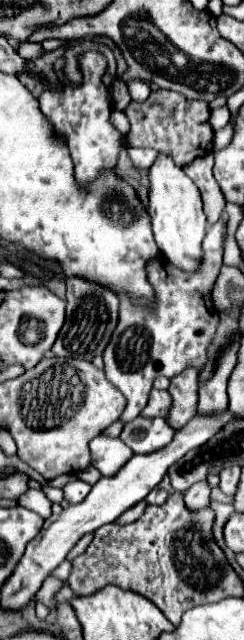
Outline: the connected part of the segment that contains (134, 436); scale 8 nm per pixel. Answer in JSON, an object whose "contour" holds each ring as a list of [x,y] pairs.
{"contour":[[[134,418],[132,422],[126,422],[120,440],[128,444],[136,454],[152,454],[156,450],[162,450],[172,442],[176,430],[168,426],[164,418]]]}

